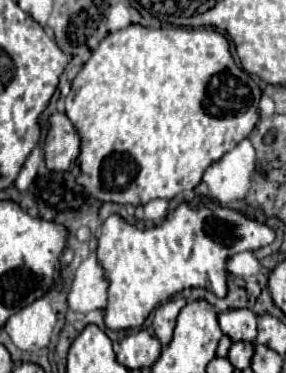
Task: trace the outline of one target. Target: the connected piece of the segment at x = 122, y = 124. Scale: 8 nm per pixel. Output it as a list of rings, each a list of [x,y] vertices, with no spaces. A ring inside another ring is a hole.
[[[131,24],[119,32],[113,32],[105,36],[105,40],[101,40],[101,44],[91,52],[91,58],[85,62],[81,72],[71,82],[71,92],[65,98],[65,114],[81,138],[81,152],[77,156],[77,166],[79,166],[77,184],[81,184],[99,202],[145,206],[147,202],[155,198],[173,200],[181,192],[193,190],[201,182],[201,176],[209,164],[217,162],[225,152],[233,150],[243,138],[249,136],[249,132],[255,128],[259,120],[259,98],[261,98],[259,86],[243,68],[239,68],[233,62],[231,52],[229,52],[229,42],[217,30],[211,30],[211,28],[157,28],[153,30],[139,24]]]

